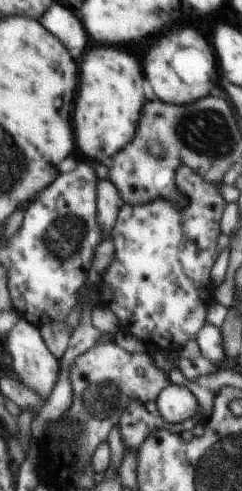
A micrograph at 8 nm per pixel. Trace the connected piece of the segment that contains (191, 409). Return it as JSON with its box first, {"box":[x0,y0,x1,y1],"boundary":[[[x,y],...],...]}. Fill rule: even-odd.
{"box":[156,383,201,423],"boundary":[[[171,383],[160,391],[156,397],[156,405],[162,419],[166,423],[182,423],[186,419],[196,418],[201,406],[188,385]]]}

